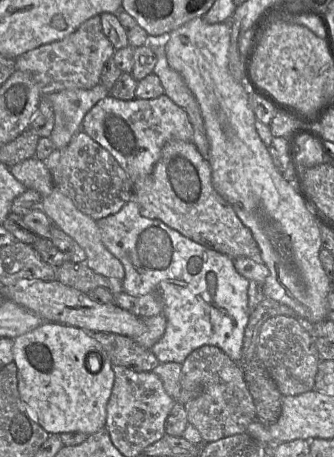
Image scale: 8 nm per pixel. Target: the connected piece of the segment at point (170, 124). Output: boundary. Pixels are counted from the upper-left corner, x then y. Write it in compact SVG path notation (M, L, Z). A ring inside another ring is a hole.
M166 94L155 99L134 98L128 101L108 95L87 112L82 131L115 158L132 182L152 172L166 143L172 140L192 141L194 133L186 111Z

